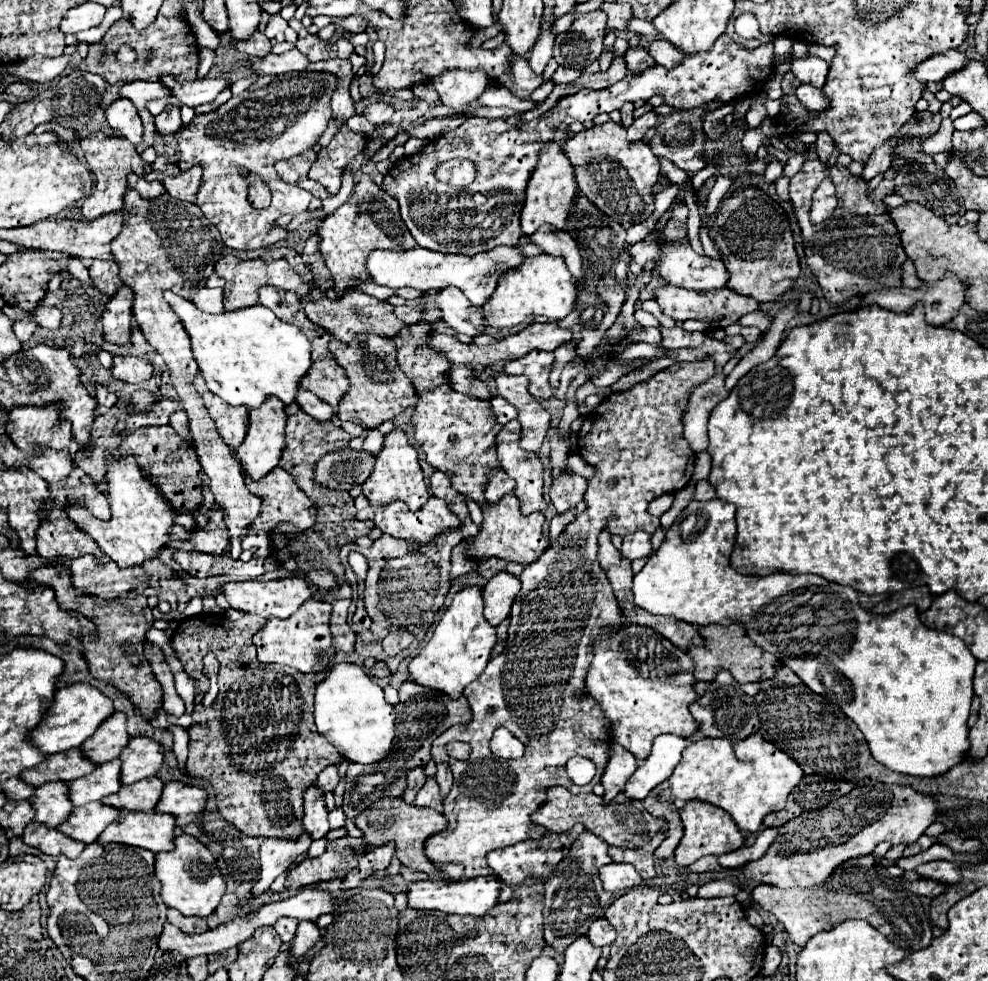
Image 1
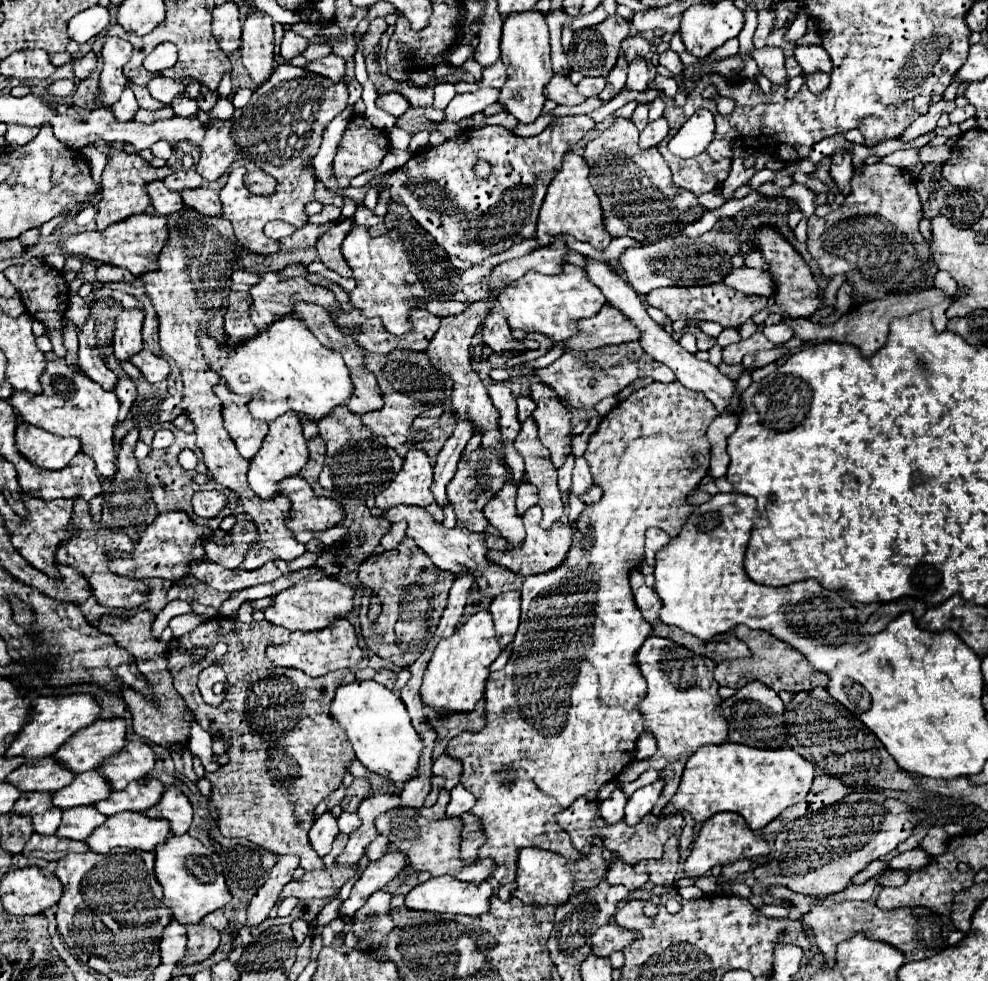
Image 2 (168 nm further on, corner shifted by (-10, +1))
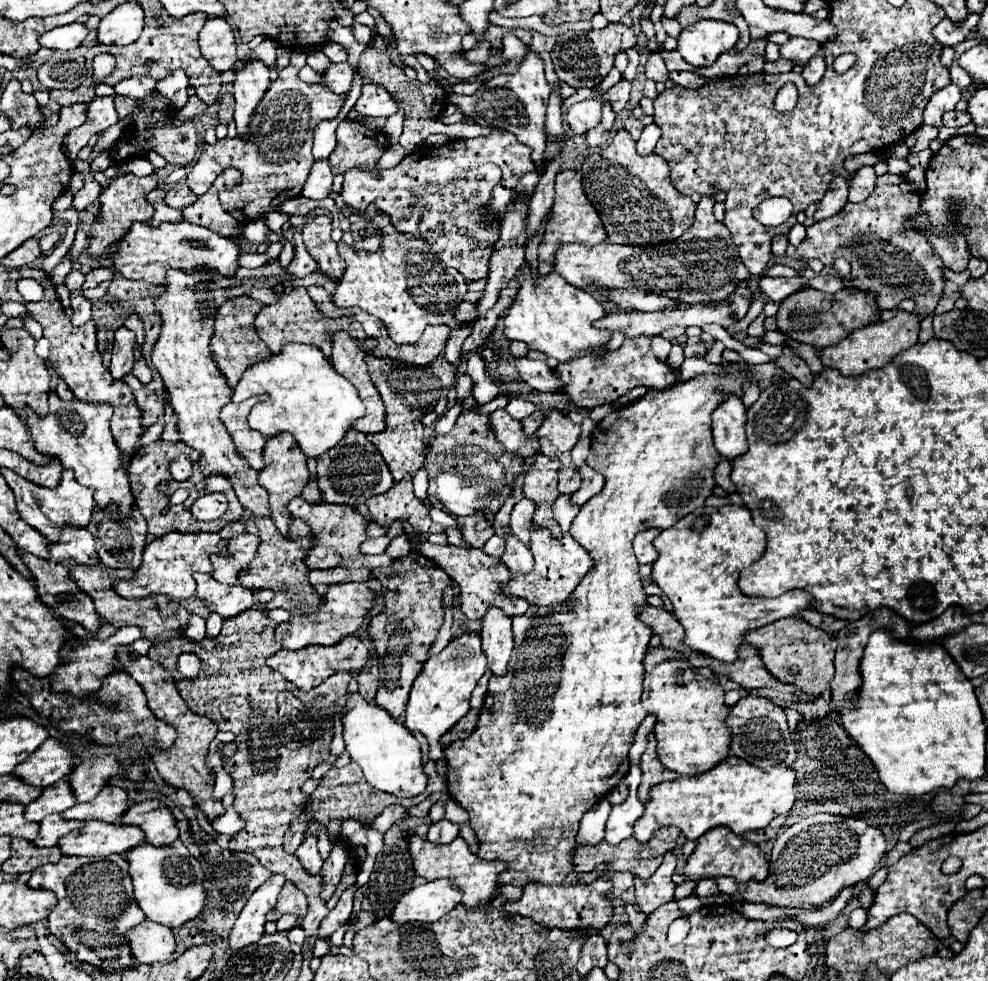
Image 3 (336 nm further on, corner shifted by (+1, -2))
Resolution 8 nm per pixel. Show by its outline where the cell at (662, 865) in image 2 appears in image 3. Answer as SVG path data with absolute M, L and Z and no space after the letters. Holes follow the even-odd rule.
M669 853L665 855L659 869L653 873L649 883L641 883L641 879L635 877L637 905L645 915L651 915L659 905L675 899L675 883L671 879L675 865L677 865L677 859L673 853Z

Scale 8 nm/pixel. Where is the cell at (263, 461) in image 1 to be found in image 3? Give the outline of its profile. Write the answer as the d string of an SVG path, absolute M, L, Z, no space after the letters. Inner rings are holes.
M281 433L273 439L267 441L267 447L263 451L263 459L267 467L259 473L259 483L269 491L269 505L271 505L271 519L281 531L285 539L289 539L289 525L291 525L291 513L287 509L289 501L299 497L303 487L309 481L309 469L307 469L307 459L299 451L293 451L293 439L289 439L289 433Z

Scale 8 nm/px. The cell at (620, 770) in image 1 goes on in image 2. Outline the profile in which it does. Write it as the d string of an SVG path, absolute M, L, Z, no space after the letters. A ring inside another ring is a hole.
M616 786L616 790L612 792L612 796L602 802L600 814L608 822L622 820L624 818L624 806L626 806L626 802L628 802L628 794L622 790L622 786Z

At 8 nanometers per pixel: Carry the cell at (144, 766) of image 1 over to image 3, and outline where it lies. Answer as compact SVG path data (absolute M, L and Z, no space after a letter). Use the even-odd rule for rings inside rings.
M101 755L97 759L77 763L69 773L69 787L77 803L85 803L93 799L105 787L107 779L117 775L119 771L121 765L113 755Z

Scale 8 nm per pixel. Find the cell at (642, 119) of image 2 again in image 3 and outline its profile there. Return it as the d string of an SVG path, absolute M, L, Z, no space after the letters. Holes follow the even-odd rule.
M631 115L627 121L625 121L625 131L627 131L627 133L631 133L631 137L633 137L635 141L641 137L643 127L645 127L645 125L643 125L643 123L641 123L637 117L633 117L633 115Z

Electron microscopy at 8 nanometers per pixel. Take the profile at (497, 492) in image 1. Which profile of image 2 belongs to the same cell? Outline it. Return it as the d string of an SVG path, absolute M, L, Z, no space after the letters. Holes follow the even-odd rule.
M520 482L518 484L518 494L516 494L516 510L518 514L524 514L526 508L534 506L538 502L538 490L530 482Z

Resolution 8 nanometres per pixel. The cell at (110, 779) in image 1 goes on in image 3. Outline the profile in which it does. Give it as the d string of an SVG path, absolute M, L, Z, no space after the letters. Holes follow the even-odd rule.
M61 779L61 781L53 783L53 787L45 787L41 791L41 795L25 807L23 815L25 815L25 819L39 823L47 815L63 813L65 809L69 809L73 805L75 805L75 795L73 795L71 787L67 785L67 781Z

